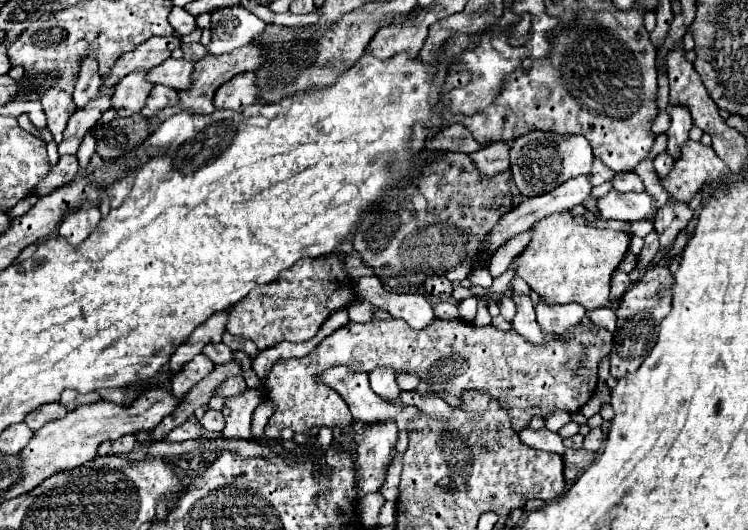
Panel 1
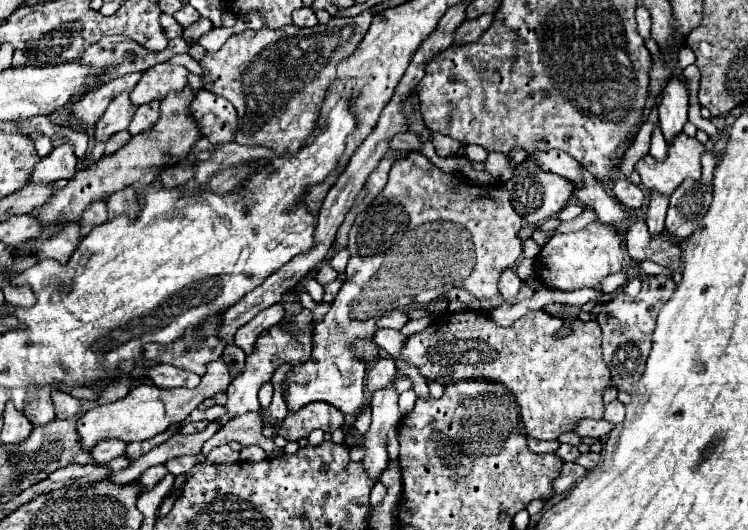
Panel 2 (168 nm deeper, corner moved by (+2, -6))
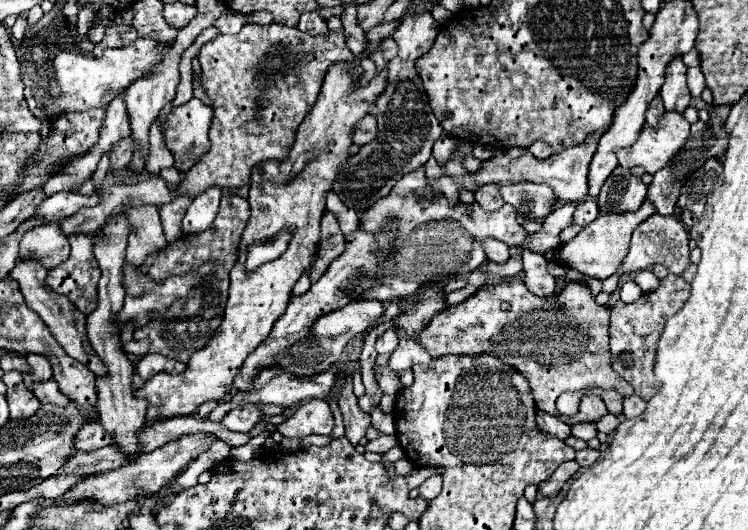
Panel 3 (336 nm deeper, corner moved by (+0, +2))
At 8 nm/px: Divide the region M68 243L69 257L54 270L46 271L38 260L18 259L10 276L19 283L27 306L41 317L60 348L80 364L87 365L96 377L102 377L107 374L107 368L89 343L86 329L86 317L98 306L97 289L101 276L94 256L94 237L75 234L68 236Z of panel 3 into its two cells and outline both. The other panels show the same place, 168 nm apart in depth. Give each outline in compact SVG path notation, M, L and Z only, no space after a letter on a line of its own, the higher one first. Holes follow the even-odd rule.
M75 234L68 236L68 243L70 245L69 257L59 267L48 271L45 283L52 291L67 296L67 299L73 303L76 310L79 310L87 317L97 309L97 289L101 276L99 264L96 263L94 256L94 237L89 234Z
M18 259L15 268L10 272L11 278L19 283L21 294L23 294L27 306L41 317L60 348L63 348L67 355L80 362L80 364L87 365L87 368L90 368L92 374L95 374L96 377L106 375L105 363L96 355L95 349L89 343L85 314L76 310L67 296L60 295L47 287L47 283L45 283L47 274L48 271L39 264L38 260L23 259Z

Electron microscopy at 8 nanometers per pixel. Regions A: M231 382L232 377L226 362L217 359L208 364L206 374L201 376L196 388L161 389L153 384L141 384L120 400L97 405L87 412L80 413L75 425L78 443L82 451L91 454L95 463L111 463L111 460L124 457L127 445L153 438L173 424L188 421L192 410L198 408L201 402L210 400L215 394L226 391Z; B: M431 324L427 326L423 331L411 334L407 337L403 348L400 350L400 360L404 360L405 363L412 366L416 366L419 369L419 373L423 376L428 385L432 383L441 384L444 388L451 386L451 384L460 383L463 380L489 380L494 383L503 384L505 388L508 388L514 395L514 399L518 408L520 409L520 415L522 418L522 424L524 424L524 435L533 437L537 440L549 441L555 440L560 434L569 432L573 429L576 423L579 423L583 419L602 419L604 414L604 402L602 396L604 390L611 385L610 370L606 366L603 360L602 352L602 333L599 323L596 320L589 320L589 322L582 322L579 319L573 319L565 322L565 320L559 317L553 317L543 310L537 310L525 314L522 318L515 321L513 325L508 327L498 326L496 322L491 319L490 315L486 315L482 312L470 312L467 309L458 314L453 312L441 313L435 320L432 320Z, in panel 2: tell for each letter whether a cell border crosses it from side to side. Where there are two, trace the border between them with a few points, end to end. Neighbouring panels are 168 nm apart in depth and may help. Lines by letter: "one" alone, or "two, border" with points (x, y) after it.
A: two, border (126, 445), (120, 439), (103, 439), (91, 449), (91, 452)
B: one

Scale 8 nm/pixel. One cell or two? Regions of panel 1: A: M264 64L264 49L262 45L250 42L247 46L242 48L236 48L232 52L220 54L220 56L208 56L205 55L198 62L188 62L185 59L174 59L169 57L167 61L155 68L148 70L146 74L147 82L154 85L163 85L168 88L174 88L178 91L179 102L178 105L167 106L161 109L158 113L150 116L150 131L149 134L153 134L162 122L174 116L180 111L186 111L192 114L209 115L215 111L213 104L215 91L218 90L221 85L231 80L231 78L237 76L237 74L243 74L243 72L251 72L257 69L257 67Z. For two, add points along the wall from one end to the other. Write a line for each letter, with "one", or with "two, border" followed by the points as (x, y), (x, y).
A: two, border (194, 63), (193, 71), (190, 74), (190, 86), (178, 91)

